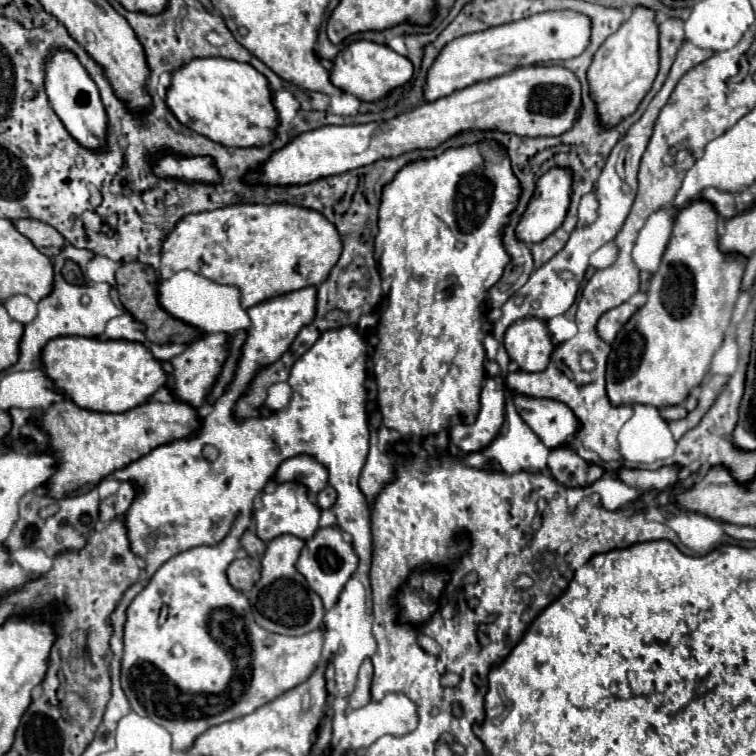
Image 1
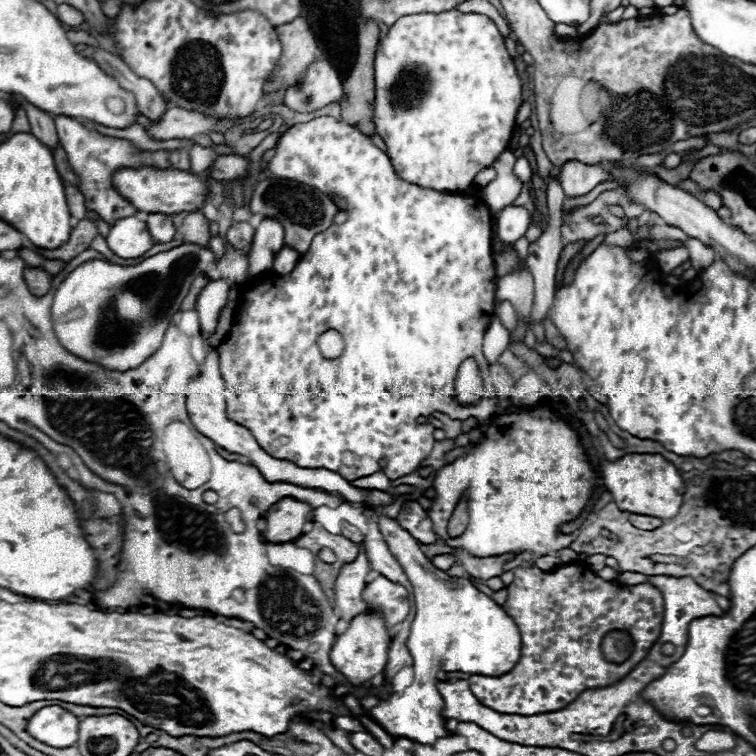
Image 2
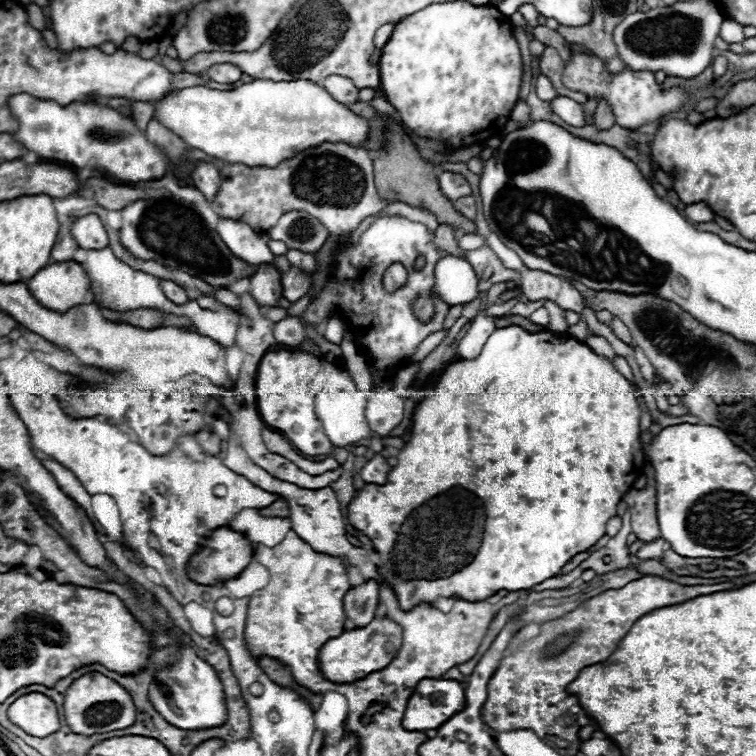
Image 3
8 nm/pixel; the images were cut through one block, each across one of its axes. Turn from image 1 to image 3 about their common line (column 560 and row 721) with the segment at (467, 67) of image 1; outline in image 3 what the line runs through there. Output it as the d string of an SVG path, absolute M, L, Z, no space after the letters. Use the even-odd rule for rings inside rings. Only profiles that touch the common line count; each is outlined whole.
M42 692L20 696L8 708L8 720L30 736L44 738L60 728L60 716L52 698Z

